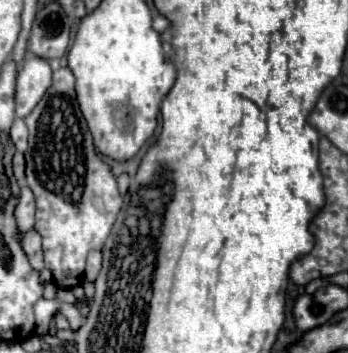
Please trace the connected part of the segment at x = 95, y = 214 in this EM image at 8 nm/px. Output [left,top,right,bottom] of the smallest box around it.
[24,67,122,289]

